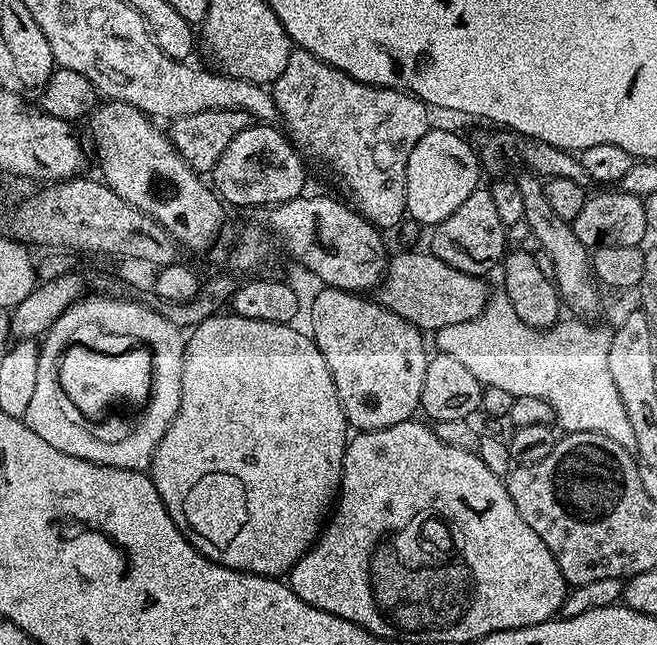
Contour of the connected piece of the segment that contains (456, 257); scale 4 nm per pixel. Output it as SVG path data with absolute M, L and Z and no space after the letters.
M484 186L476 188L474 194L470 194L470 198L466 198L466 202L462 202L462 206L458 206L458 210L450 214L450 218L435 225L431 232L430 251L442 258L446 266L454 266L454 270L462 270L471 276L487 277L487 272L495 264L497 267L506 255L506 227L501 218L498 218L497 207L494 206L489 189Z

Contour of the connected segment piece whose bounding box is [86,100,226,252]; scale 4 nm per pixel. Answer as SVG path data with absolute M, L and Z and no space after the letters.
M108 100L92 109L87 117L88 132L92 135L92 144L96 147L96 160L100 163L99 175L118 198L126 198L130 206L138 206L150 218L154 218L176 240L181 249L188 252L208 252L216 244L220 231L224 228L224 211L226 205L219 195L207 183L203 184L201 173L194 169L178 154L172 144L172 137L164 132L153 117L144 113L141 108L121 100Z

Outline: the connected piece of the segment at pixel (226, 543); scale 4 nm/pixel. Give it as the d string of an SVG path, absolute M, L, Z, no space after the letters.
M217 314L206 318L191 329L187 337L182 362L182 402L178 406L174 422L170 422L162 442L158 442L158 450L154 450L150 475L170 518L174 518L178 530L182 530L184 537L206 559L239 572L280 578L291 572L292 567L316 543L316 537L320 535L333 511L340 491L342 462L344 452L348 449L350 425L344 417L342 402L338 398L338 390L330 374L330 366L326 366L326 358L322 358L318 346L307 331L299 332L292 324L275 324L265 320L242 318L235 314L224 315Z

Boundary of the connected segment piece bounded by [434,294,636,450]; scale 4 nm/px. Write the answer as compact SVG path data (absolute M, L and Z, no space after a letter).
M492 294L484 313L478 318L470 318L470 322L458 322L458 326L446 326L435 333L434 346L436 352L450 354L457 362L462 362L474 378L484 388L498 386L498 390L507 390L514 397L542 398L549 404L555 421L565 433L597 432L606 434L606 438L614 438L618 446L629 450L635 449L634 426L630 426L630 418L626 418L626 406L622 406L622 398L618 398L618 386L614 386L614 378L610 375L610 342L609 329L591 328L591 323L580 318L564 318L547 330L531 328L514 314L514 306L510 306L508 297L503 294Z

